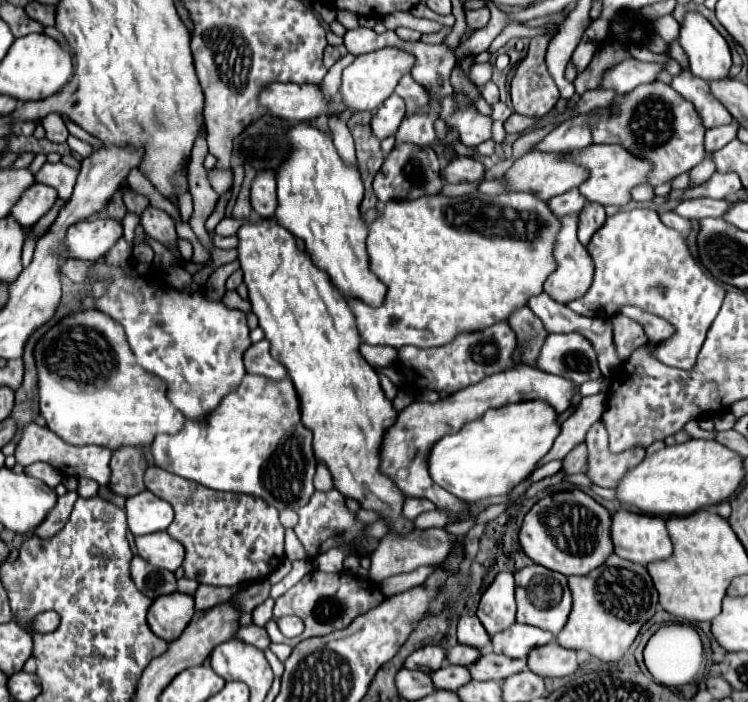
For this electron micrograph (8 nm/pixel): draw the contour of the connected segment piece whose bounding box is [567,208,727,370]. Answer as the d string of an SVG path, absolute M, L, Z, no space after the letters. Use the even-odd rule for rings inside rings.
M623 210L605 220L591 236L587 250L595 262L593 284L583 298L567 306L581 316L609 320L621 306L631 304L665 318L675 326L675 334L671 340L657 344L655 356L667 366L691 370L727 290L693 258L681 232L665 226L655 210Z

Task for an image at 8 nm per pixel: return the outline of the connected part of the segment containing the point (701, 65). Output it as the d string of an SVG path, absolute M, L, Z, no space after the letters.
M689 12L681 24L679 42L689 56L691 72L705 80L717 82L729 78L731 52L725 38L711 26L707 18L697 12Z

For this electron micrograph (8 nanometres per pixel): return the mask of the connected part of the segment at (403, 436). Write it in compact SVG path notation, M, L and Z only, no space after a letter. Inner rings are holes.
M517 364L511 370L491 374L485 380L481 380L473 386L467 386L459 392L453 392L451 396L445 396L433 404L413 402L411 406L407 406L399 412L395 424L385 434L385 440L381 446L381 470L383 470L383 474L391 476L391 480L405 492L405 496L429 498L439 508L445 508L453 516L459 516L463 510L463 502L457 500L455 496L451 496L441 486L437 486L429 476L427 456L431 452L431 446L439 438L443 438L447 434L455 434L459 428L463 428L463 424L481 418L487 410L501 408L501 406L513 404L513 402L539 398L539 400L547 400L557 412L565 412L569 408L569 402L571 402L571 396L575 394L575 390L577 390L575 382L567 382L565 378L559 378L555 374L547 374L547 372L537 370L533 366L527 366L527 364ZM399 470L407 470L405 480L397 478Z

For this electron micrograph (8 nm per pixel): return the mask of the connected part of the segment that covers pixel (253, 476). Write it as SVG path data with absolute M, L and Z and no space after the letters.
M247 374L239 384L239 388L227 394L205 422L187 420L185 428L179 434L175 436L159 434L151 446L151 452L159 468L169 470L181 478L199 482L213 490L253 494L263 498L267 504L275 506L277 510L289 508L297 512L311 500L315 492L313 476L315 476L317 460L313 456L311 438L313 438L311 432L301 422L299 398L293 382L289 378L281 382L271 382L263 376Z

